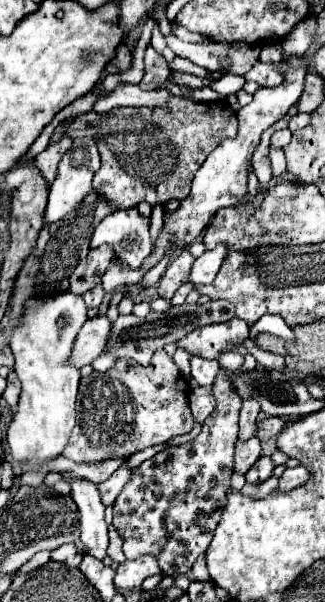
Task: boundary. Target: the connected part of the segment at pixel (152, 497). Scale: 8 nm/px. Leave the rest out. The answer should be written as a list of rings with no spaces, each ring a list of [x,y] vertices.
[[[220,368],[212,384],[212,394],[216,398],[216,408],[202,424],[202,432],[192,442],[164,448],[150,460],[144,460],[134,470],[134,474],[130,476],[130,482],[126,482],[124,490],[118,494],[114,502],[112,524],[116,526],[118,534],[124,540],[126,558],[132,560],[142,554],[154,554],[164,574],[170,578],[188,574],[196,558],[204,550],[208,550],[214,530],[220,522],[222,510],[226,506],[226,492],[230,488],[230,476],[232,476],[232,466],[234,466],[234,444],[238,438],[238,412],[242,404],[242,398],[234,390],[234,384],[226,376],[226,368]]]

